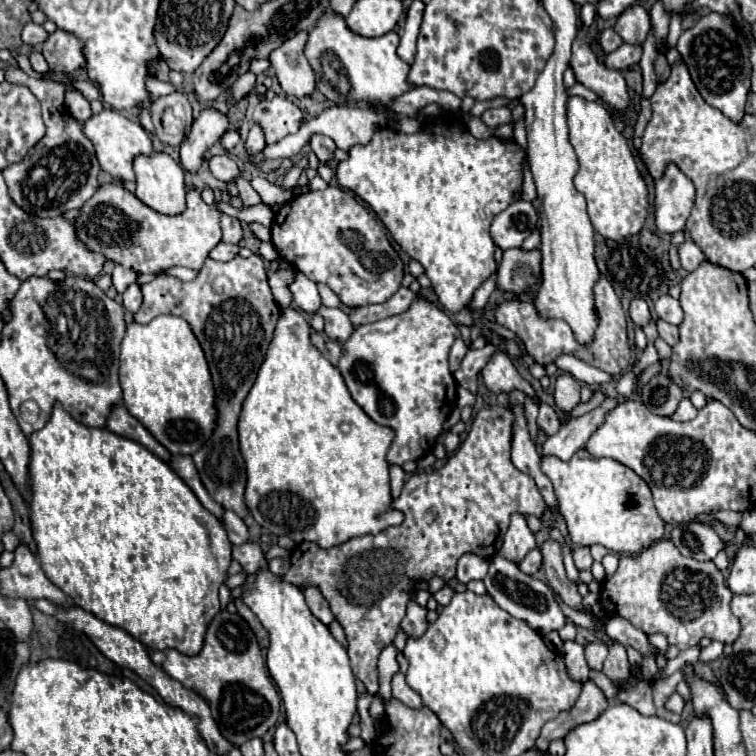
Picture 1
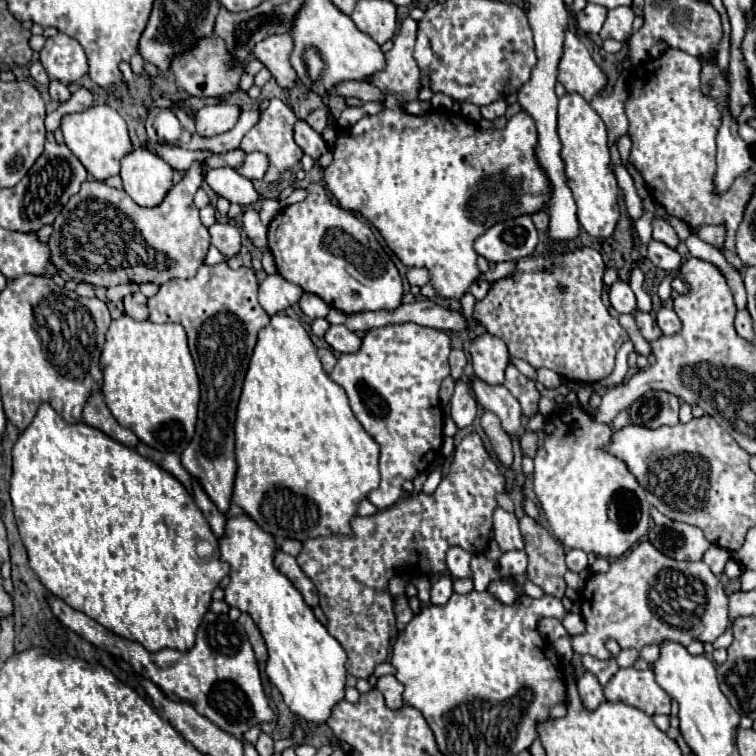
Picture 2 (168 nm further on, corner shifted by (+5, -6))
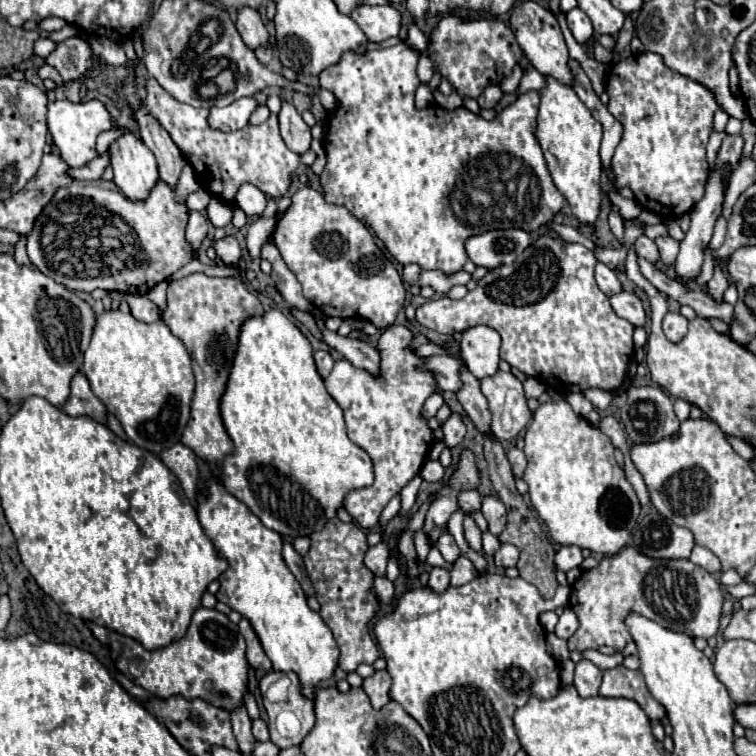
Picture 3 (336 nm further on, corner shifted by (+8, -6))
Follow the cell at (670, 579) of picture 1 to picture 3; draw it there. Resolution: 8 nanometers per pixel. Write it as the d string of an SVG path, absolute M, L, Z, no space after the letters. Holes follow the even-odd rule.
M624 547L618 555L604 557L598 567L584 571L582 577L574 581L570 607L578 615L580 627L568 639L568 647L570 651L586 651L610 645L622 651L632 641L626 625L630 613L644 615L664 629L686 633L688 637L710 639L718 635L722 603L724 593L720 591L720 581L692 561L652 559L634 547Z

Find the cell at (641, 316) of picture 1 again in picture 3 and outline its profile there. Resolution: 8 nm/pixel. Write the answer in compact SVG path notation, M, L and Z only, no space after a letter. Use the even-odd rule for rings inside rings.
M598 263L598 265L596 265L596 283L598 283L600 291L602 291L604 295L608 295L608 297L622 293L622 283L620 283L620 279L618 279L616 273L614 273L610 267L606 267L604 263Z

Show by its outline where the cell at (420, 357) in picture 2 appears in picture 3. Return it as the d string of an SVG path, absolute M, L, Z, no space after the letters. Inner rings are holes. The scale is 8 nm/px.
M390 325L382 331L376 345L380 351L380 377L340 359L326 379L328 393L344 411L348 437L362 447L374 463L374 485L350 491L344 499L346 511L364 529L372 529L388 501L418 475L434 443L434 433L428 427L428 419L422 415L422 405L436 391L438 383L434 373L424 367L428 357L420 357L412 349L412 339L414 335L408 327Z

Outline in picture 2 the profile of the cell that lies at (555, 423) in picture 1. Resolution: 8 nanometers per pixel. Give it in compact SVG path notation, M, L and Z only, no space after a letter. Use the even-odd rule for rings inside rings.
M523 433L523 437L521 437L521 453L527 455L527 457L533 457L537 447L539 447L537 435L535 433Z

